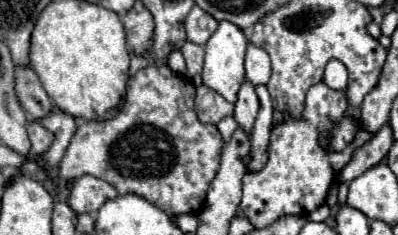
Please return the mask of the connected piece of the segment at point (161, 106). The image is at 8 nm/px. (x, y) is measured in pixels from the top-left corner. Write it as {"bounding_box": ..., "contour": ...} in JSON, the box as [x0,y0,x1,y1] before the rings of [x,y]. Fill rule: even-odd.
{"bounding_box":[58,65,222,215],"contour":[[[158,65],[140,69],[134,77],[128,79],[126,99],[122,103],[122,111],[118,111],[116,117],[102,123],[84,121],[78,125],[76,135],[72,137],[72,143],[68,145],[64,159],[58,167],[60,179],[68,181],[80,179],[84,175],[94,175],[112,183],[118,195],[140,195],[168,215],[200,213],[200,207],[206,199],[206,191],[220,165],[222,139],[216,125],[202,125],[198,121],[194,111],[194,93],[196,89],[190,79],[186,81],[184,77],[176,75],[174,71],[170,71],[168,65],[164,65],[164,71]]]}

